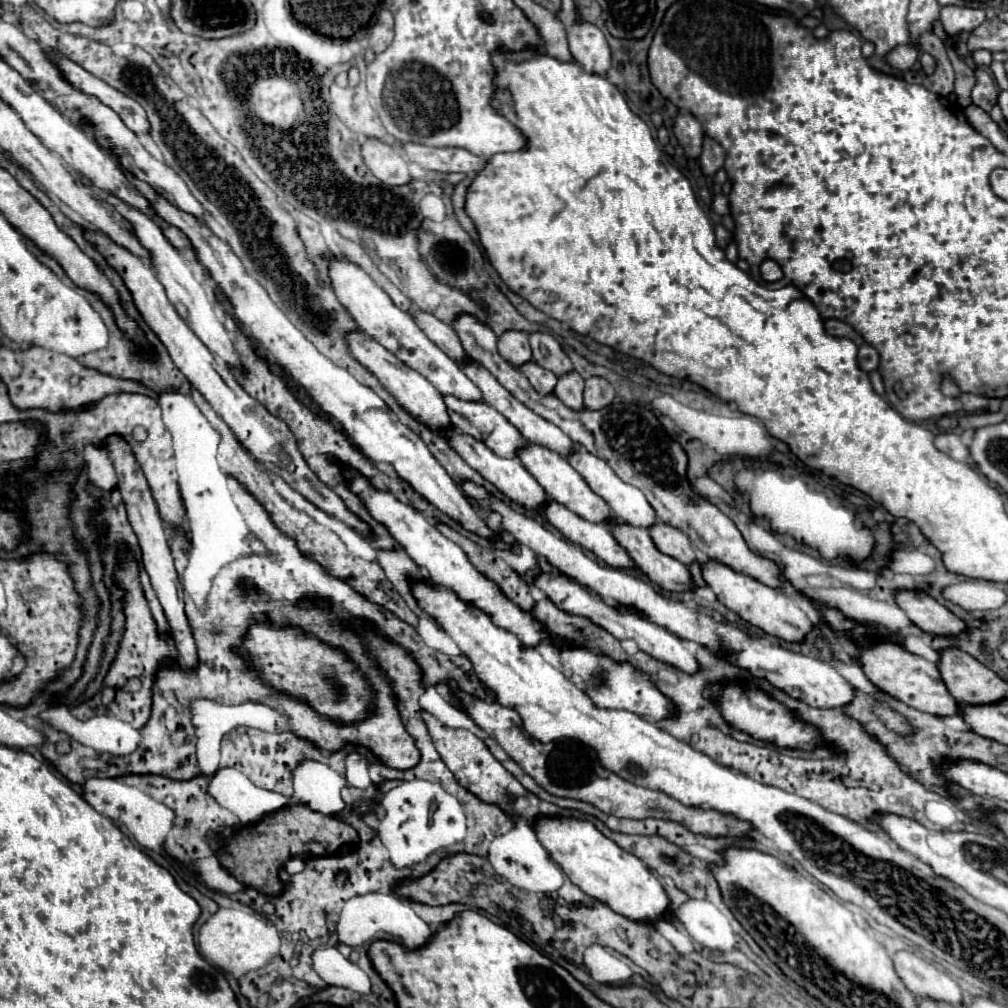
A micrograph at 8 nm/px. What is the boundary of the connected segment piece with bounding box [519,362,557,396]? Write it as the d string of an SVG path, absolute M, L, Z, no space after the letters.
M529 362L529 364L523 364L521 368L519 368L525 376L527 376L527 380L531 382L531 386L539 392L539 394L551 394L553 392L553 388L555 388L555 384L557 384L557 376L553 374L553 372L549 372L549 370L543 370L539 364L535 364L535 362Z

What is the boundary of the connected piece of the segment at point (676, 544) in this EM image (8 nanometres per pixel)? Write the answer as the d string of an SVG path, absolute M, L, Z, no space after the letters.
M655 524L649 532L651 532L651 538L653 538L655 546L663 554L673 556L673 558L677 558L679 562L683 562L687 566L697 562L695 548L693 548L691 540L685 536L685 532L673 528L669 524Z

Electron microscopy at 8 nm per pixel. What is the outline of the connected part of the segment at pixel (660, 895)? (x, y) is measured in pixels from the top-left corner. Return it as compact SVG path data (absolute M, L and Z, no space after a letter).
M549 816L549 820L537 824L535 836L575 886L605 902L611 910L631 920L663 918L669 910L669 898L649 868L637 860L637 856L625 852L613 840L603 836L593 822L571 816Z

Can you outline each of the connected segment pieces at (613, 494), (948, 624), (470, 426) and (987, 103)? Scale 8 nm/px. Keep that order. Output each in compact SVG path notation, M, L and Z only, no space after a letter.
M581 450L581 452L571 454L567 460L569 460L569 464L587 480L587 484L591 486L591 490L593 490L595 494L599 494L599 496L609 504L609 508L615 512L615 516L617 516L619 520L623 520L625 524L631 524L631 526L639 526L639 528L651 528L651 526L657 522L655 510L653 510L651 504L647 502L645 494L643 494L639 488L623 482L623 480L609 468L609 464L607 464L605 460L589 454L587 450Z
M899 592L897 604L901 610L907 612L907 616L913 620L913 624L917 624L923 632L927 632L931 636L959 636L959 634L967 632L967 624L961 618L957 618L951 610L947 610L943 604L939 604L935 598L931 598L925 592Z
M445 396L445 404L447 404L453 426L461 434L469 434L475 440L481 440L487 448L497 452L497 456L515 458L517 452L527 446L527 440L521 436L521 432L503 414L499 414L493 406L489 406L487 402L465 402L465 400L459 400L455 396Z
M977 68L977 84L971 92L971 100L975 106L979 106L981 110L985 110L987 114L991 112L991 108L997 104L997 86L995 86L995 80L989 72L985 72L983 68Z

